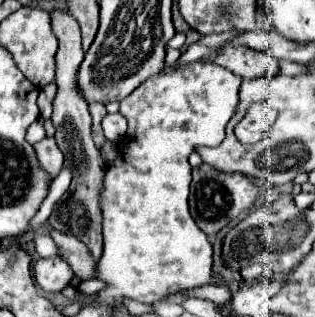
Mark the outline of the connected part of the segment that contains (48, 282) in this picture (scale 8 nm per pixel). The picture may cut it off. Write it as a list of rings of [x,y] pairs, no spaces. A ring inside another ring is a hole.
[[[51,256],[51,258],[39,258],[33,264],[33,276],[45,294],[59,294],[61,288],[69,286],[73,270],[63,258]]]

